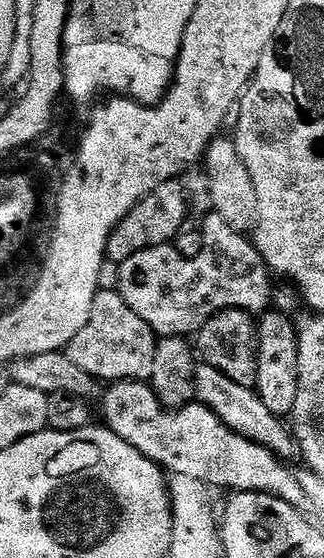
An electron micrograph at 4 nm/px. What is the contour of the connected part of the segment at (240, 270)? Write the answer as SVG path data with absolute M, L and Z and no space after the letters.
M208 214L201 226L204 251L196 259L186 259L178 254L174 245L168 244L142 250L129 256L129 260L119 263L119 294L125 300L125 304L129 304L129 308L133 308L133 312L137 312L137 316L141 316L141 320L145 320L145 324L151 326L156 335L169 338L198 335L200 328L212 316L220 314L223 310L244 310L246 314L259 316L272 309L273 275L267 269L267 262L259 255L254 241L225 224L220 214Z

